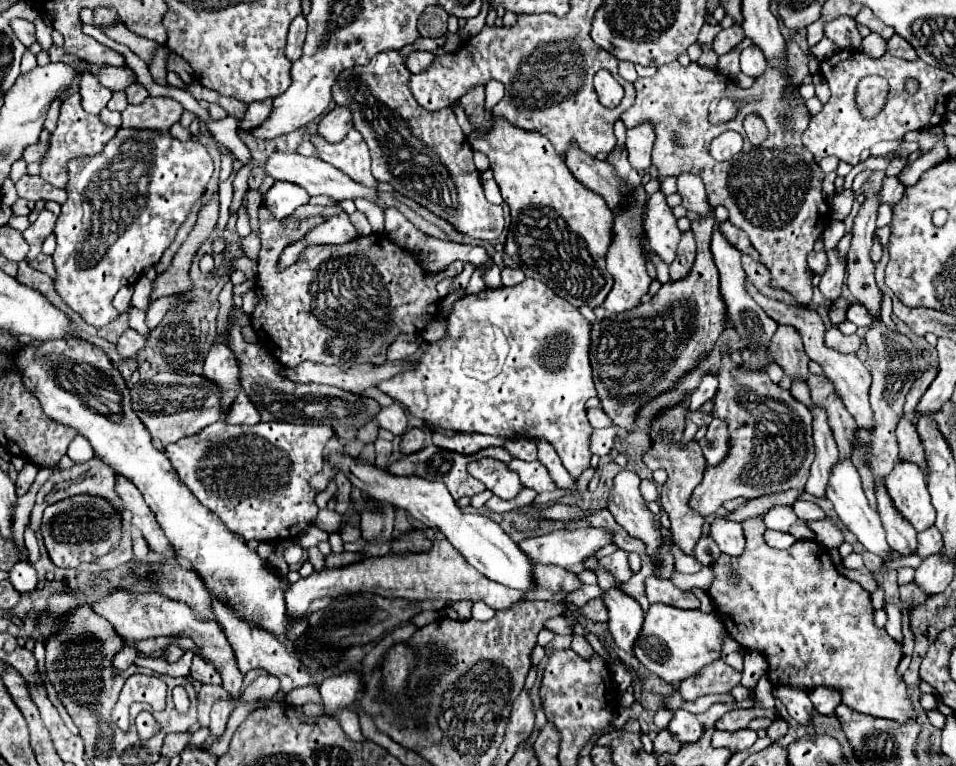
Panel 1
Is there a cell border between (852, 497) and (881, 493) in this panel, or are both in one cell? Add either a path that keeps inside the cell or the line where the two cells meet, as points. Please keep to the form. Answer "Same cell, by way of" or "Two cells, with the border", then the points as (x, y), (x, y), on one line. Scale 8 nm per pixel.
Two cells, with the border (876, 508), (876, 510), (879, 512), (879, 517), (882, 521), (886, 533), (886, 540), (887, 543), (890, 545), (890, 550)

